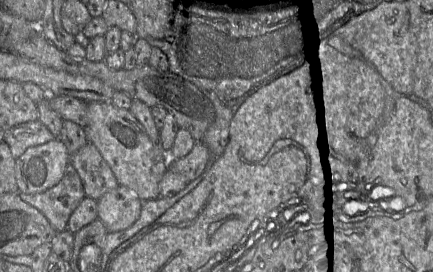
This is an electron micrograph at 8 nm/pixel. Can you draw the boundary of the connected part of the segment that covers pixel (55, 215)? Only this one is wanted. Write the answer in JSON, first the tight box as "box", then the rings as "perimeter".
{"box":[21,164,85,233],"perimeter":[[[71,164],[55,186],[41,193],[21,194],[22,200],[38,209],[57,233],[67,230],[70,216],[85,197],[79,174]]]}

